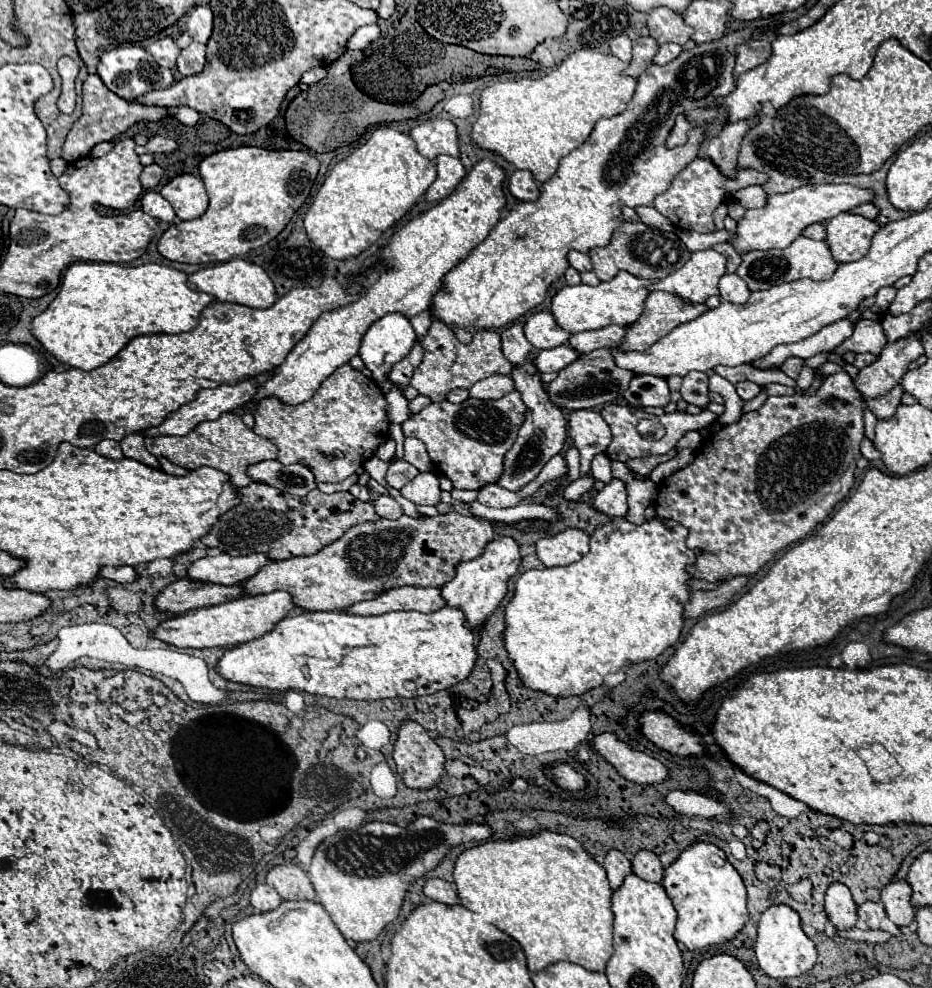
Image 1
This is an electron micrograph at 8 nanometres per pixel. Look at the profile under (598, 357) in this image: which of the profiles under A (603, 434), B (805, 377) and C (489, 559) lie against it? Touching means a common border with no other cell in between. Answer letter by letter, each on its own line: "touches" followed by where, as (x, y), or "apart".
A: touches (583, 408)
B: apart
C: apart

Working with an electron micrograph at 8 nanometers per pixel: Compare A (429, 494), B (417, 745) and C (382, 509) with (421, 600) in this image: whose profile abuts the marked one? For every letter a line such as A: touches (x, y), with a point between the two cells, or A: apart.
A: apart
B: apart
C: apart

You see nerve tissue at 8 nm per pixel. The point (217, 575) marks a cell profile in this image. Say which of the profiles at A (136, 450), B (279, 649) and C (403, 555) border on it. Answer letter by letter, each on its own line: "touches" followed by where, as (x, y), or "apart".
A: apart
B: apart
C: touches (257, 571)

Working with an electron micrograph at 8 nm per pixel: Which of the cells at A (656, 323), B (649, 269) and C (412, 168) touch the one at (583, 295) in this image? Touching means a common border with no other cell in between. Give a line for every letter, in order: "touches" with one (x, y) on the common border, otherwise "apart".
A: touches (642, 310)
B: touches (632, 275)
C: apart

